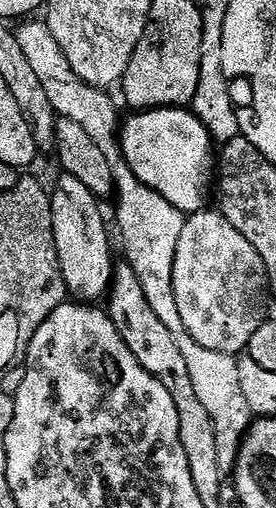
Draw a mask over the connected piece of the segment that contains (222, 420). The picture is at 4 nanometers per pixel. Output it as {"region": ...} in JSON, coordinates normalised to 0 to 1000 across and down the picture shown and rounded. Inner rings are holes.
{"region":[[[109,35],[69,47],[80,49],[58,55],[58,69],[72,98],[87,98],[116,140],[145,154],[159,179],[174,185],[174,201],[188,201],[196,222],[221,234],[304,248],[304,256],[333,270],[333,280],[362,287],[377,311],[399,315],[420,396],[428,394],[428,457],[442,463],[453,518],[493,531],[507,563],[522,563],[522,587],[536,587],[536,602],[565,610],[580,634],[594,634],[623,665],[638,665],[638,681],[652,681],[652,697],[667,697],[667,713],[681,713],[696,760],[725,781],[739,807],[754,807],[768,839],[783,839],[783,894],[797,902],[797,925],[808,933],[844,931],[877,866],[913,833],[913,813],[884,785],[884,768],[870,762],[862,709],[783,689],[739,689],[739,681],[725,681],[725,673],[710,673],[710,665],[696,665],[696,657],[667,650],[652,610],[638,604],[623,531],[638,516],[638,476],[652,476],[678,419],[638,413],[638,406],[623,406],[609,390],[565,382],[565,374],[522,366],[522,358],[507,358],[507,350],[478,343],[435,289],[435,228],[428,236],[424,209],[384,191],[395,187],[373,175],[319,169],[290,154],[275,154],[261,130],[246,130],[246,114],[232,114],[217,91],[203,91],[203,75],[188,75],[188,59],[174,59],[163,37]]]}

